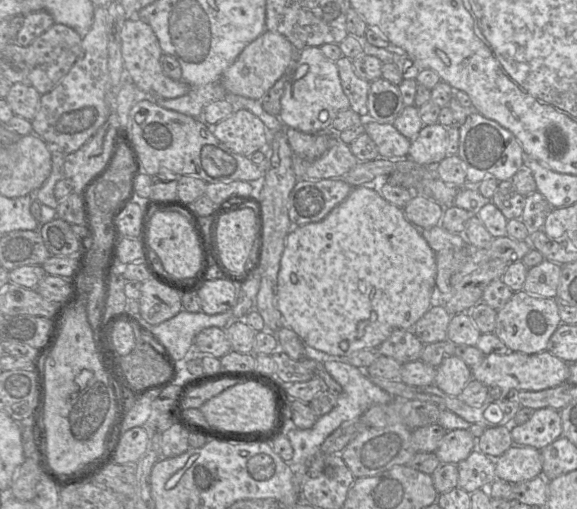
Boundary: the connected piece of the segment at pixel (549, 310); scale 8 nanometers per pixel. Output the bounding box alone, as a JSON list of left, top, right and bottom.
[494,290,561,354]

